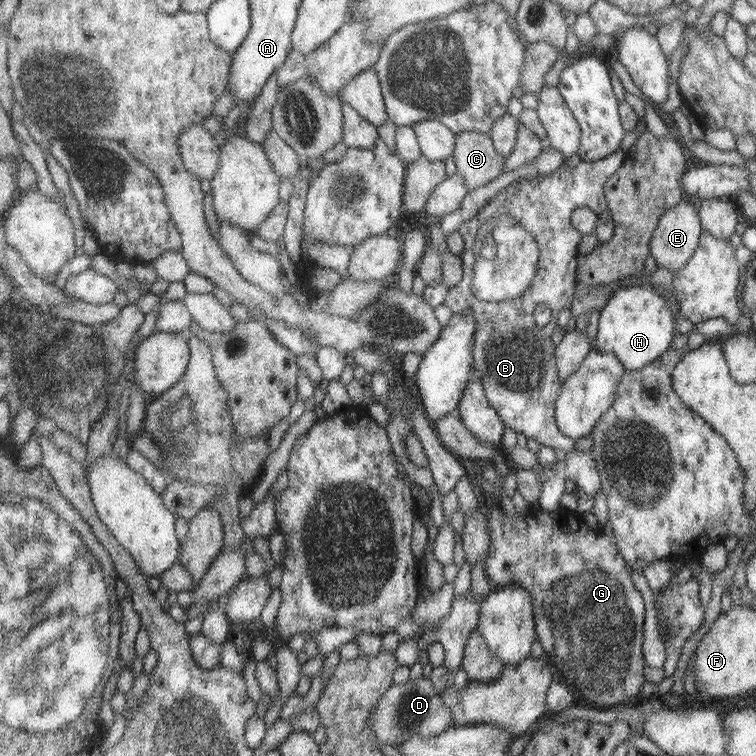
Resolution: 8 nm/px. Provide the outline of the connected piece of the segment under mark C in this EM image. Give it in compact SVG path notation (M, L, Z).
M465 131L458 133L454 158L456 173L465 178L469 190L485 186L505 172L506 158L497 152L491 135L482 132Z

